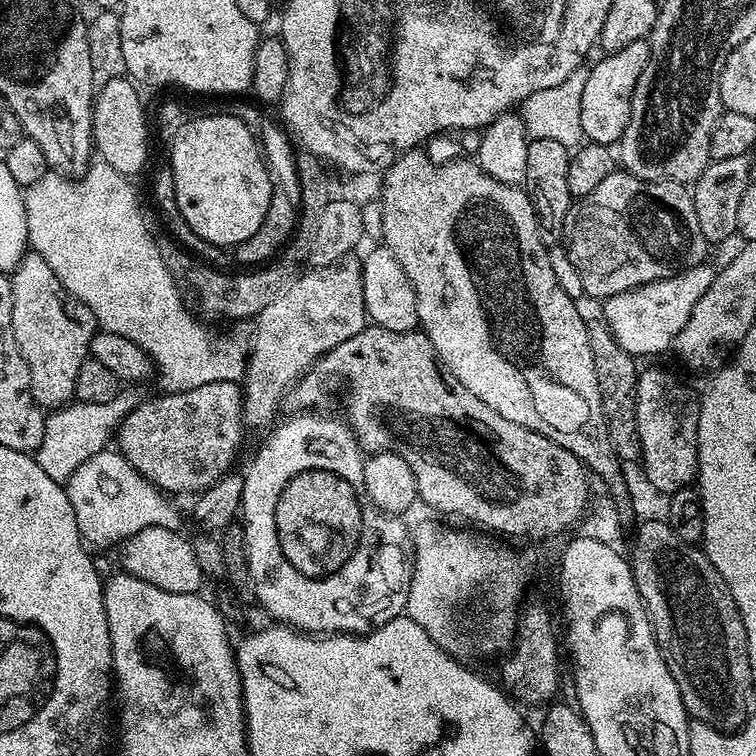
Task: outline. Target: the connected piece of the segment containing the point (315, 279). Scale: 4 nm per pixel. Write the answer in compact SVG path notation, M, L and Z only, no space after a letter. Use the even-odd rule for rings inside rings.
M349 254L338 258L338 262L330 262L321 268L309 267L305 276L300 276L297 280L289 279L284 289L274 298L274 302L270 302L270 306L266 306L259 316L255 317L256 337L253 338L252 344L250 340L250 355L246 360L246 371L242 381L244 423L249 429L271 429L277 419L276 403L282 400L282 394L291 389L319 356L334 350L334 346L346 342L346 338L354 338L354 334L366 327L368 311L362 298L360 262L359 255Z

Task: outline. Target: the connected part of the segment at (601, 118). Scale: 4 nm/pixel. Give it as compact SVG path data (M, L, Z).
M648 40L630 42L622 50L609 52L599 57L596 65L588 68L586 87L582 89L582 130L584 140L594 144L615 145L626 130L632 113L632 91L638 78L646 70L650 50Z

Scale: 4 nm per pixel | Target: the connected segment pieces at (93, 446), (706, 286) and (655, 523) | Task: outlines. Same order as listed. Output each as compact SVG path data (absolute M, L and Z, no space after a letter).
M128 390L121 391L114 398L114 402L105 404L82 404L79 402L69 403L67 406L52 410L44 417L44 433L42 434L42 446L38 446L35 458L38 466L50 474L50 478L66 482L86 458L105 451L104 444L113 439L114 430L119 428L120 421L136 407L138 397Z
M705 262L670 278L655 280L628 292L607 297L603 301L602 319L614 334L618 346L622 346L622 350L637 358L656 356L667 348L669 351L676 343L678 330L686 326L698 298L702 298L702 294L710 290L710 282L714 282L717 269L711 268L710 264Z
M646 520L637 523L635 528L636 537L632 540L632 556L630 555L634 582L638 586L638 594L642 598L644 609L648 611L648 621L652 627L652 633L656 639L658 650L662 654L662 658L666 662L666 666L670 670L674 682L678 682L678 694L682 694L684 708L687 710L691 719L700 720L703 724L708 724L712 728L719 728L721 730L739 729L740 725L743 724L746 719L746 709L750 704L747 692L752 688L752 676L754 676L754 670L748 661L746 626L742 622L742 614L734 602L734 594L730 594L730 590L726 586L722 574L718 574L718 570L714 565L712 565L708 555L704 553L703 547L697 546L695 543L683 540L682 538L678 538L678 534L674 534L674 530L667 522L662 520Z

